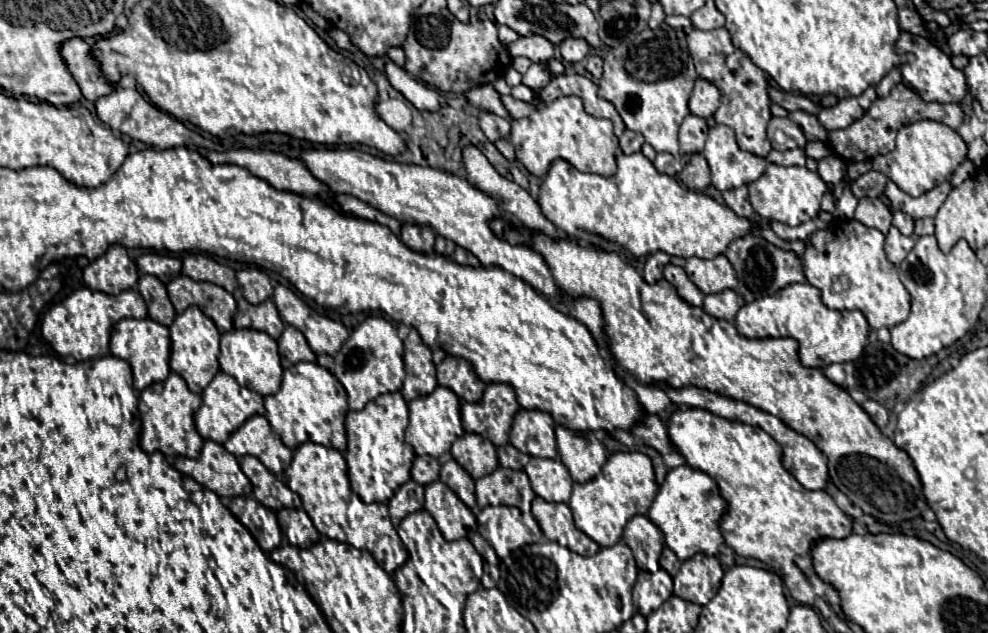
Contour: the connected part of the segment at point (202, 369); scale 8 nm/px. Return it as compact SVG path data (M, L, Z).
M195 305L187 307L183 313L179 313L173 321L173 325L169 327L171 331L171 371L179 373L189 389L197 395L203 393L203 389L211 383L211 379L215 377L215 373L219 371L219 331L215 327L215 323Z

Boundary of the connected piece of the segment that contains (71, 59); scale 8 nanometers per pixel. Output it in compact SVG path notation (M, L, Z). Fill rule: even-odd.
M75 37L71 41L65 41L61 45L61 55L63 55L71 75L79 83L85 99L95 101L115 89L115 85L103 75L101 63L99 63L91 43L87 43L85 39Z

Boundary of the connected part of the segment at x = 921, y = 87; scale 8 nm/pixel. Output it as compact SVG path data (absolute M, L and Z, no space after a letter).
M903 31L897 39L897 53L913 53L915 61L901 65L903 83L909 85L913 91L923 97L923 101L937 101L937 103L959 103L967 93L967 81L963 71L955 69L951 65L949 55L945 55L941 49L935 49L925 37L915 37L913 33Z

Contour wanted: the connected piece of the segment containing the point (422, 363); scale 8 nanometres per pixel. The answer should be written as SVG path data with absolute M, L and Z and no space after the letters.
M415 329L409 331L407 339L403 341L405 353L405 381L401 387L401 393L405 401L411 401L419 395L427 395L437 387L437 377L435 377L435 363L431 361L431 349L423 343L419 333Z

